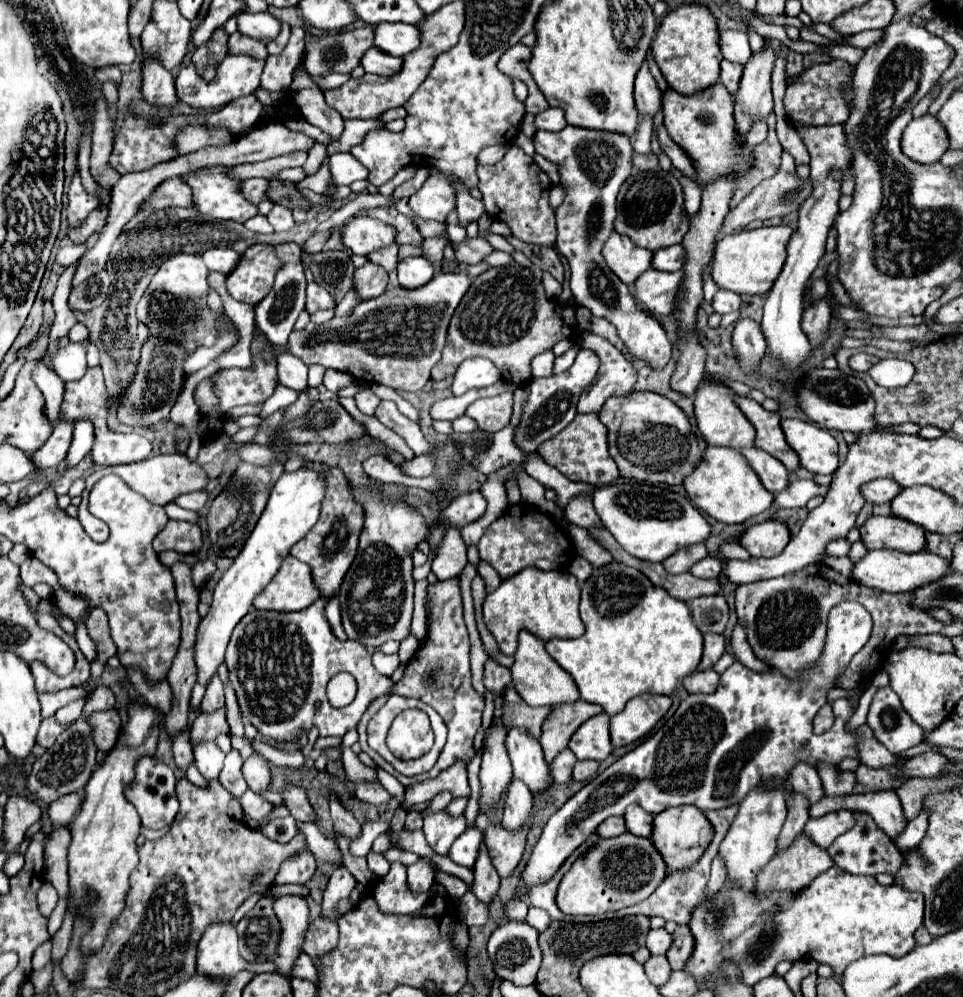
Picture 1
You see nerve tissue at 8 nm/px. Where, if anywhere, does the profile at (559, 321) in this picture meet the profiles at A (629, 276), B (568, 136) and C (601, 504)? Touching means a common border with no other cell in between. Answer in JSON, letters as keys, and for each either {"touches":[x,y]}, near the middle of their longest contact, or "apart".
{"A":"apart","B":{"touches":[612,324]},"C":"apart"}

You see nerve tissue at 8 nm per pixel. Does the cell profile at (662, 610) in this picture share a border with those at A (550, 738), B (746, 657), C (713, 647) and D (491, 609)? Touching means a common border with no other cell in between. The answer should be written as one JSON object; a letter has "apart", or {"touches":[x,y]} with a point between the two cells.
{"A":{"touches":[592,703]},"B":"apart","C":{"touches":[702,652]},"D":{"touches":[581,621]}}

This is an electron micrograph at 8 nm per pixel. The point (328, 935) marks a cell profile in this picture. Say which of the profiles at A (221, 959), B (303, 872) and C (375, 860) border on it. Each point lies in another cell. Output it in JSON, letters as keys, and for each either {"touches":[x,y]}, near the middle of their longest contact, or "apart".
{"A":"apart","B":"apart","C":"apart"}

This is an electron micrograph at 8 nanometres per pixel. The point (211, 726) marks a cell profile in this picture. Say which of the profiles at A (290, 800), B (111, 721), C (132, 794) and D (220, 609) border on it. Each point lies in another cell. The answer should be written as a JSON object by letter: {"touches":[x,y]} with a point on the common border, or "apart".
{"A":"apart","B":"apart","C":"apart","D":"apart"}

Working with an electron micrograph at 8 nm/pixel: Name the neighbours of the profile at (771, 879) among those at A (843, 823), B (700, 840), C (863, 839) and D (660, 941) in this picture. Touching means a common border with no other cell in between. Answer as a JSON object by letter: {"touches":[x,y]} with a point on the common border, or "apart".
{"A":{"touches":[814,841]},"B":"apart","C":{"touches":[830,856]},"D":"apart"}

